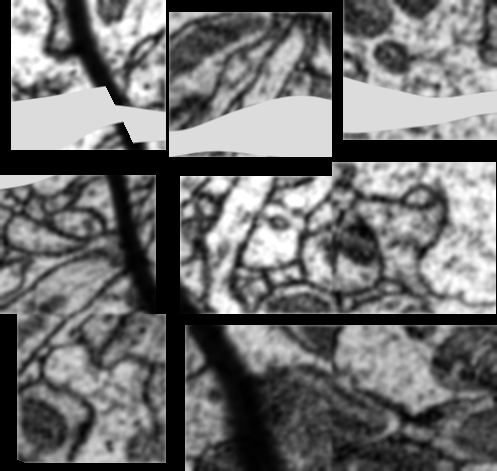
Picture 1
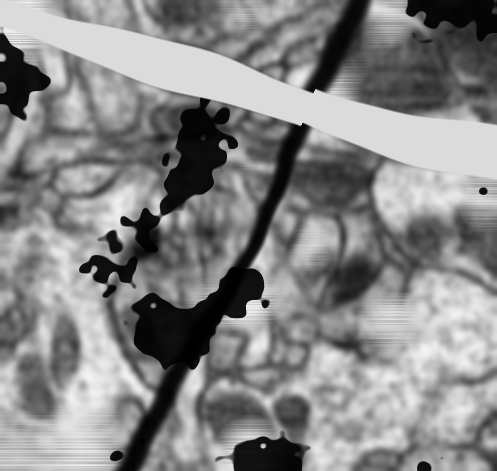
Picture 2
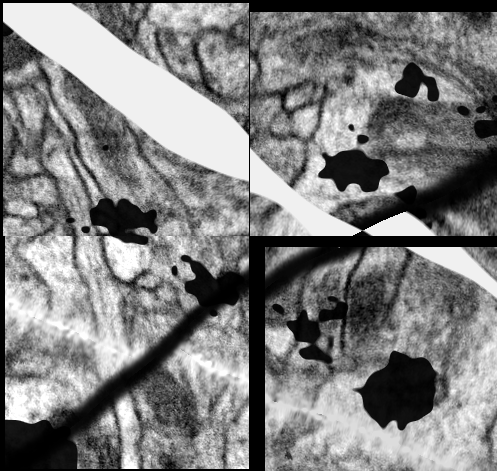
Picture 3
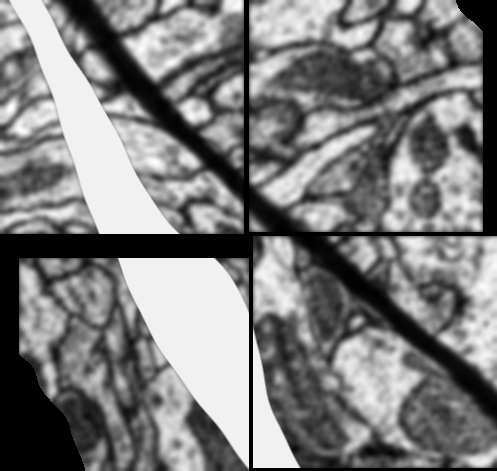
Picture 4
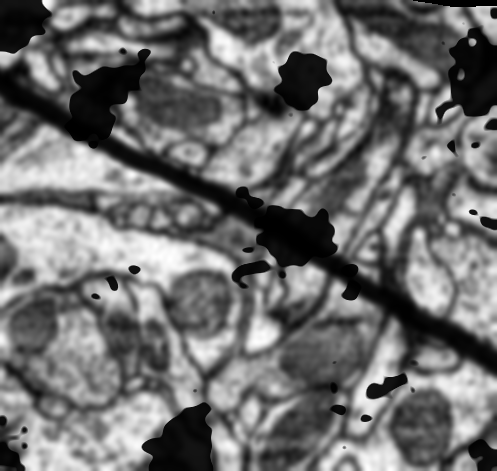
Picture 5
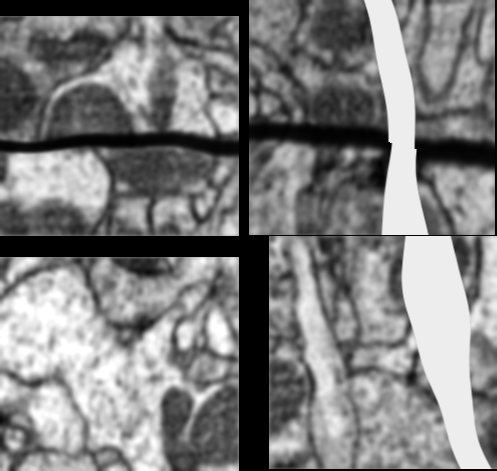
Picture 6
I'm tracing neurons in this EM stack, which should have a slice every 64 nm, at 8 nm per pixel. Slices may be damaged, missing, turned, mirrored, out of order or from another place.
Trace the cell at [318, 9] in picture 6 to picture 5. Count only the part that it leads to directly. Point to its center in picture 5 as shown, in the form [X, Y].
[256, 154]

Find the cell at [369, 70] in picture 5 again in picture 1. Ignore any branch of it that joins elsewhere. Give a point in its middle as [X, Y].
[29, 374]

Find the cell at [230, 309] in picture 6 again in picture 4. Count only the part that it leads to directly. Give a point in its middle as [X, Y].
[342, 175]

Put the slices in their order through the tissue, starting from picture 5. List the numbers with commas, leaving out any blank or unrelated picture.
5, 3, 4, 1, 2, 6

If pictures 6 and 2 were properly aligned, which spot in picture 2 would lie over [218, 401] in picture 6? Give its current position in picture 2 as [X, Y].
[251, 404]

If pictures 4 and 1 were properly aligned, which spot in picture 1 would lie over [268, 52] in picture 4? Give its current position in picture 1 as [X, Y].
[157, 33]

